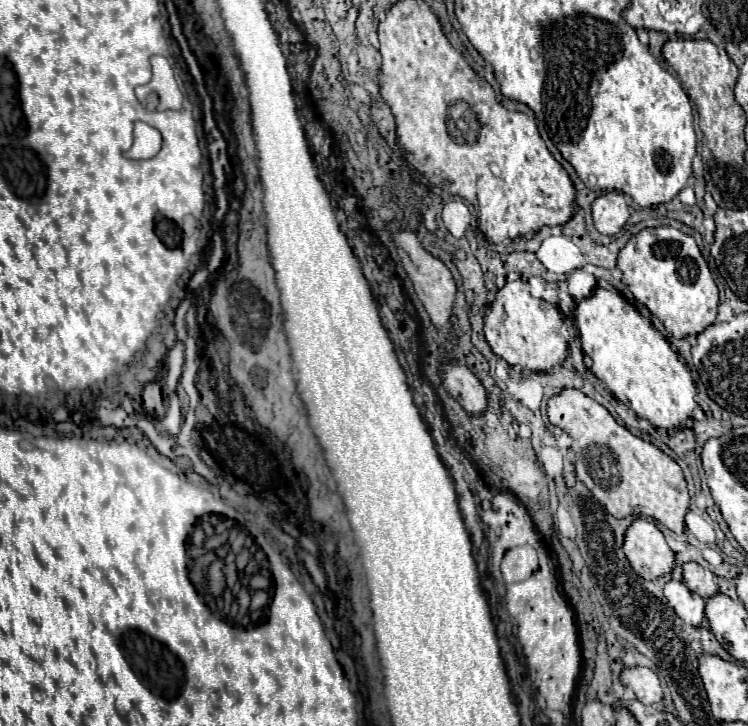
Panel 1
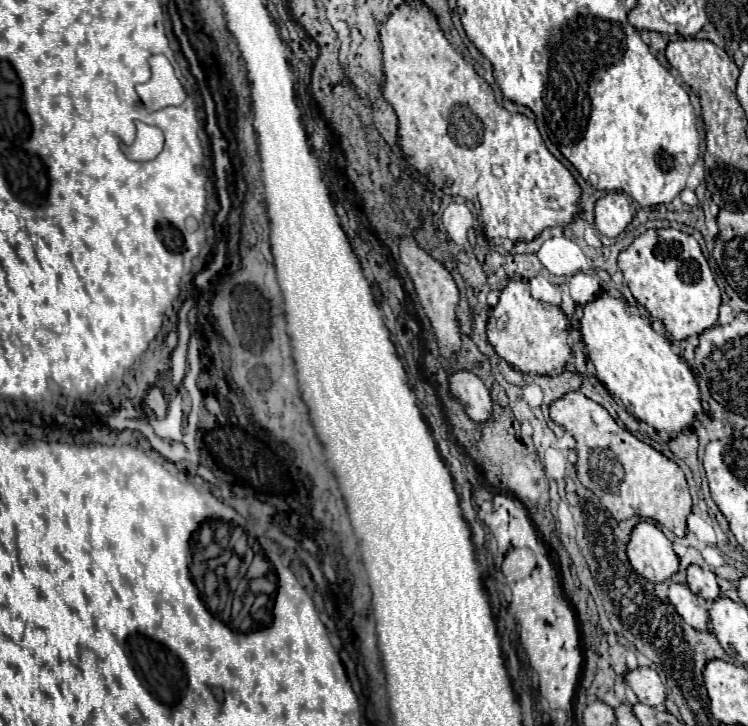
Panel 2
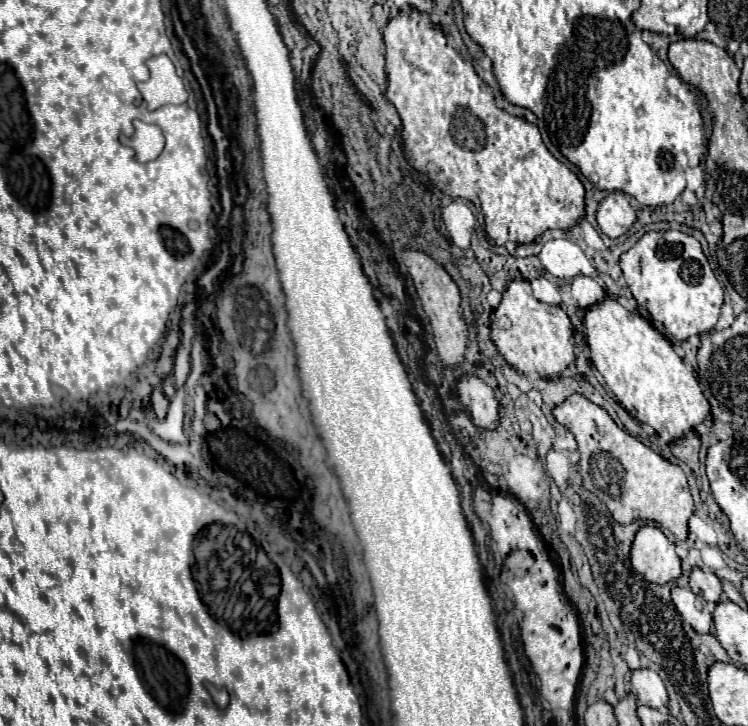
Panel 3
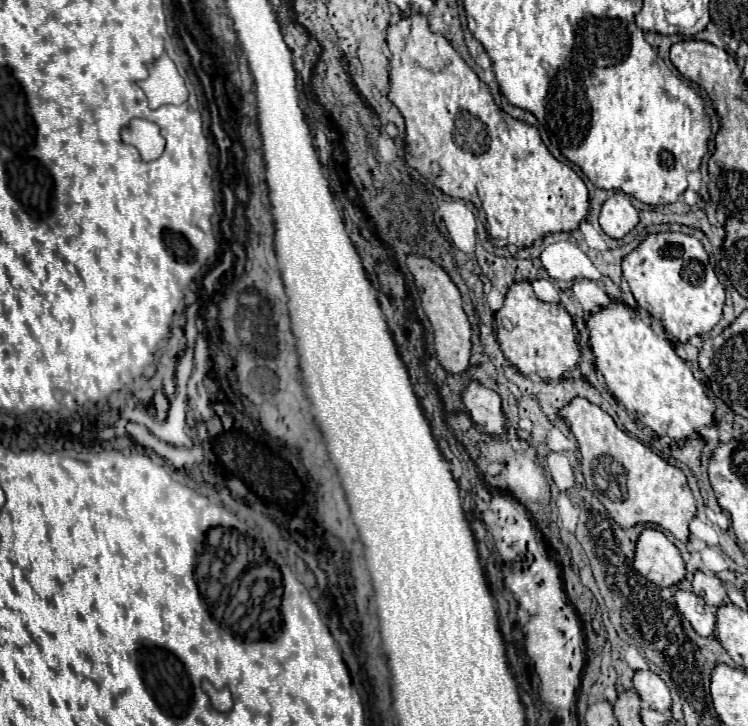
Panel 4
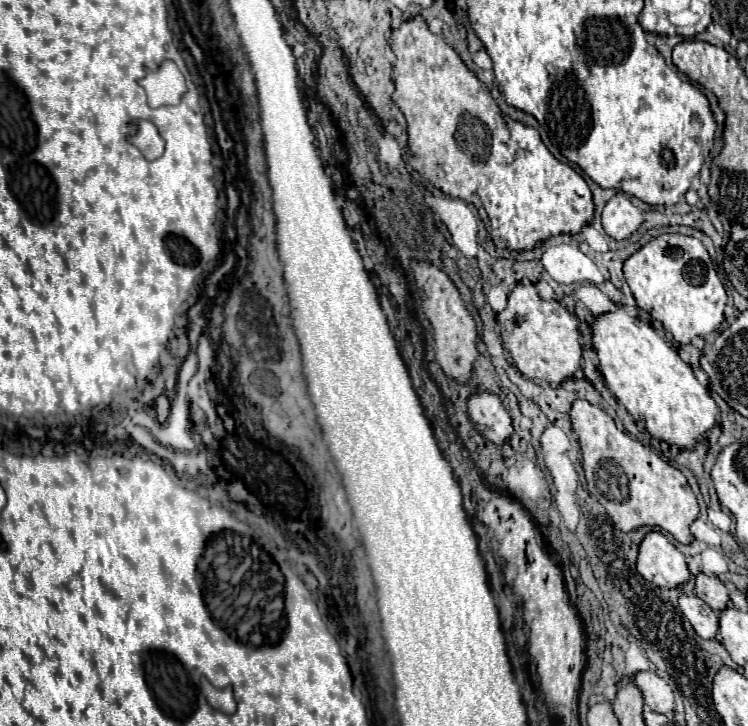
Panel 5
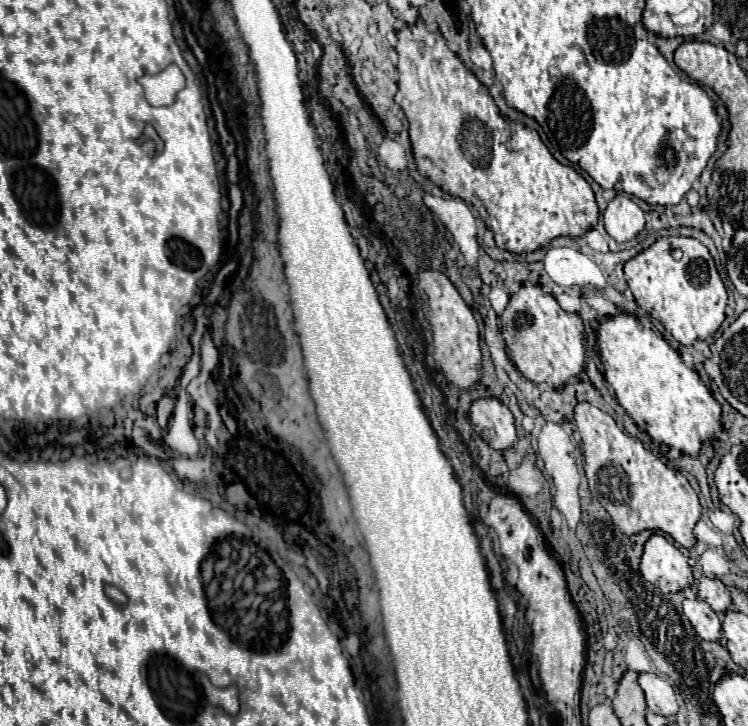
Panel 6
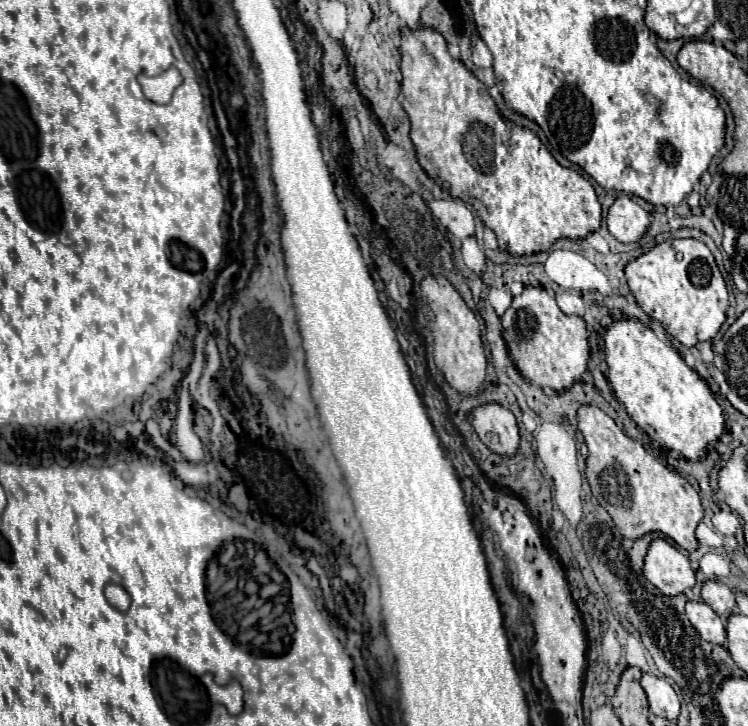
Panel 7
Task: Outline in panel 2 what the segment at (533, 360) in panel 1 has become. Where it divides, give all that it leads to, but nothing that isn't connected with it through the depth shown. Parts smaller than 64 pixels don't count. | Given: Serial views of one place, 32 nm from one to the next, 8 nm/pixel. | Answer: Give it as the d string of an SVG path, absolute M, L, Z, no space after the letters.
M510 280L502 288L498 304L490 308L486 322L486 336L500 358L526 374L554 374L560 372L572 358L572 348L566 340L568 318L548 302L534 300L530 284L524 280Z

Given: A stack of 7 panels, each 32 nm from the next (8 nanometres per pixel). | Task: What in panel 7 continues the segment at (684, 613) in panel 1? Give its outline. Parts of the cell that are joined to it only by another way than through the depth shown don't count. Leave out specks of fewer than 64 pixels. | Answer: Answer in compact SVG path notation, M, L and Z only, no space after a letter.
M688 600L686 616L700 634L700 638L714 644L724 644L724 620L708 604Z

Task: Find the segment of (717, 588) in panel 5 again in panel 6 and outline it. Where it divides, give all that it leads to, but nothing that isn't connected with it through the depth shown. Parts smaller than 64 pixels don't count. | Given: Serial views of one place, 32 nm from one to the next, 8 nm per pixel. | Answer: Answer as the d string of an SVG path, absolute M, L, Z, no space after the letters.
M700 576L700 580L698 580L698 598L704 600L718 616L722 616L732 606L730 590L718 578Z

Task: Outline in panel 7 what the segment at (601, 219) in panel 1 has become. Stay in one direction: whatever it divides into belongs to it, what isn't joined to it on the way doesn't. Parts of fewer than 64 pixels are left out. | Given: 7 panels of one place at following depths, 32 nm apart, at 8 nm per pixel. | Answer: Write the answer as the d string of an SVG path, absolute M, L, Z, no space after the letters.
M620 194L612 206L608 208L606 214L606 226L608 232L618 240L618 242L636 242L644 232L648 230L648 212L640 208L630 196Z

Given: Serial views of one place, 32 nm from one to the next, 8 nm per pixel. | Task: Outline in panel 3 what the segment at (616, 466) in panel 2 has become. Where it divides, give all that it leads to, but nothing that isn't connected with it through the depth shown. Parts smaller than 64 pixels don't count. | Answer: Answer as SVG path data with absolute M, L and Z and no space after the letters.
M582 394L568 396L562 404L552 408L552 414L574 434L578 442L578 472L584 488L606 504L616 522L630 524L636 518L654 520L662 528L668 528L676 538L686 540L688 518L694 512L694 502L680 466L668 462L652 448L630 436L610 418L604 408L590 402Z

